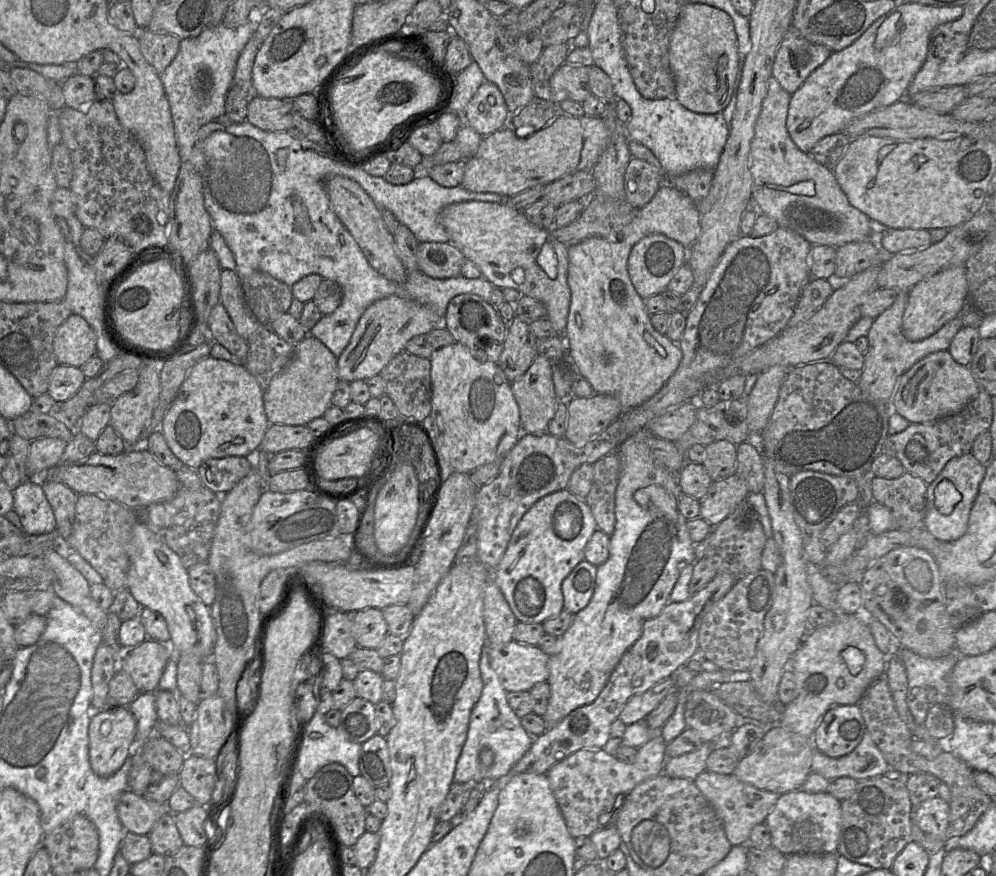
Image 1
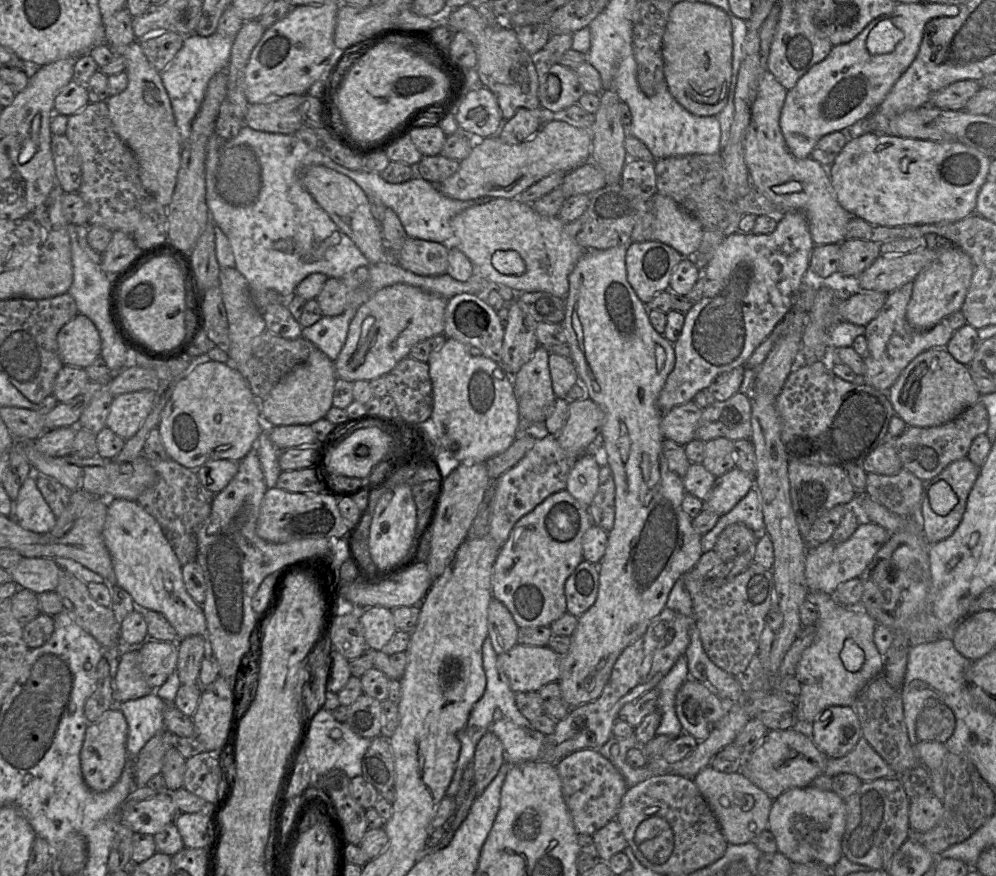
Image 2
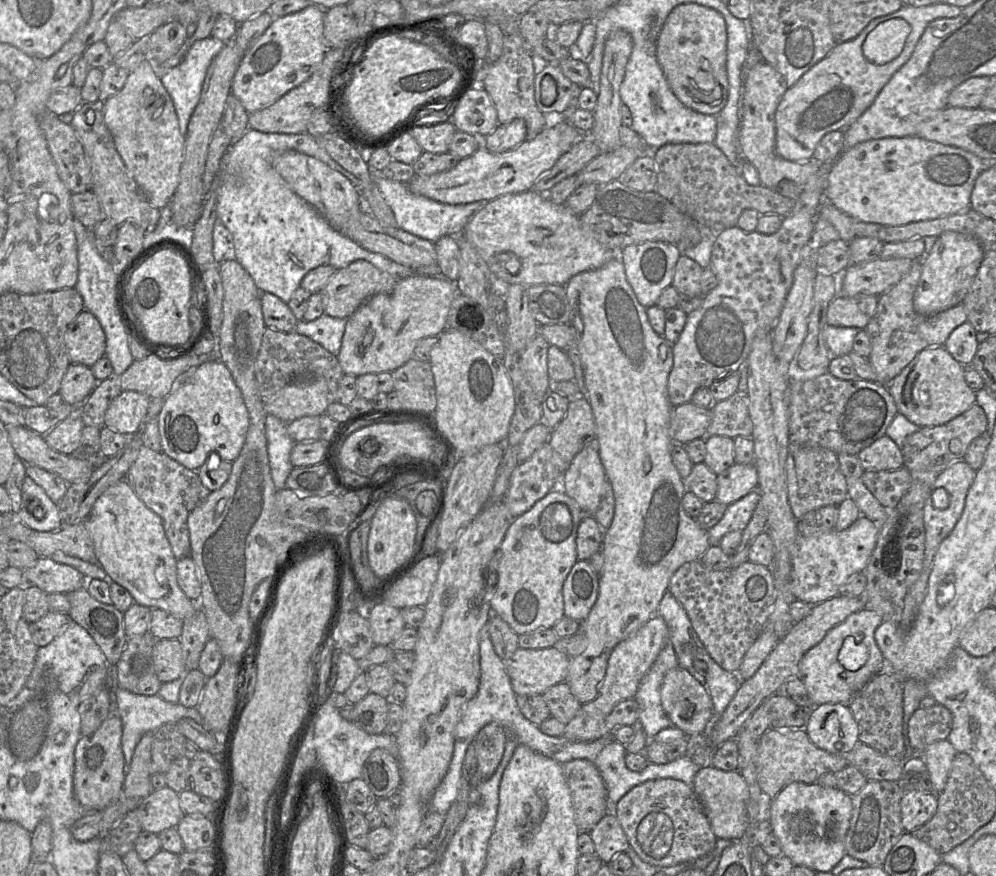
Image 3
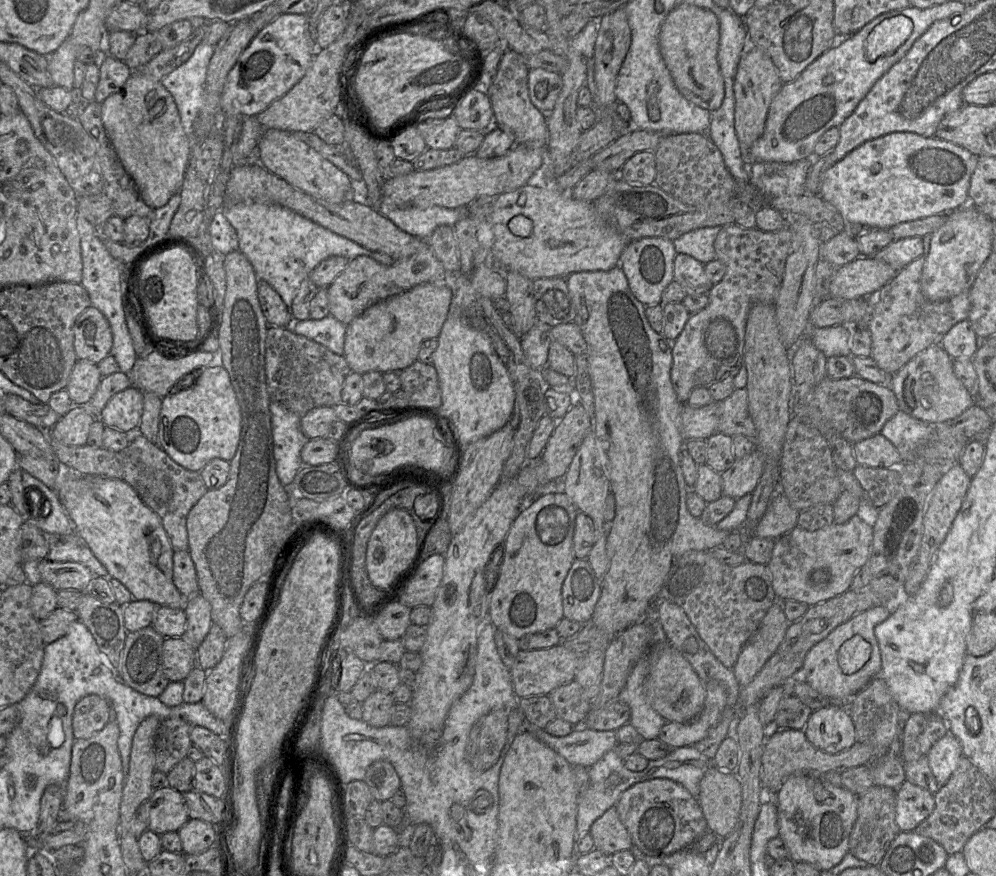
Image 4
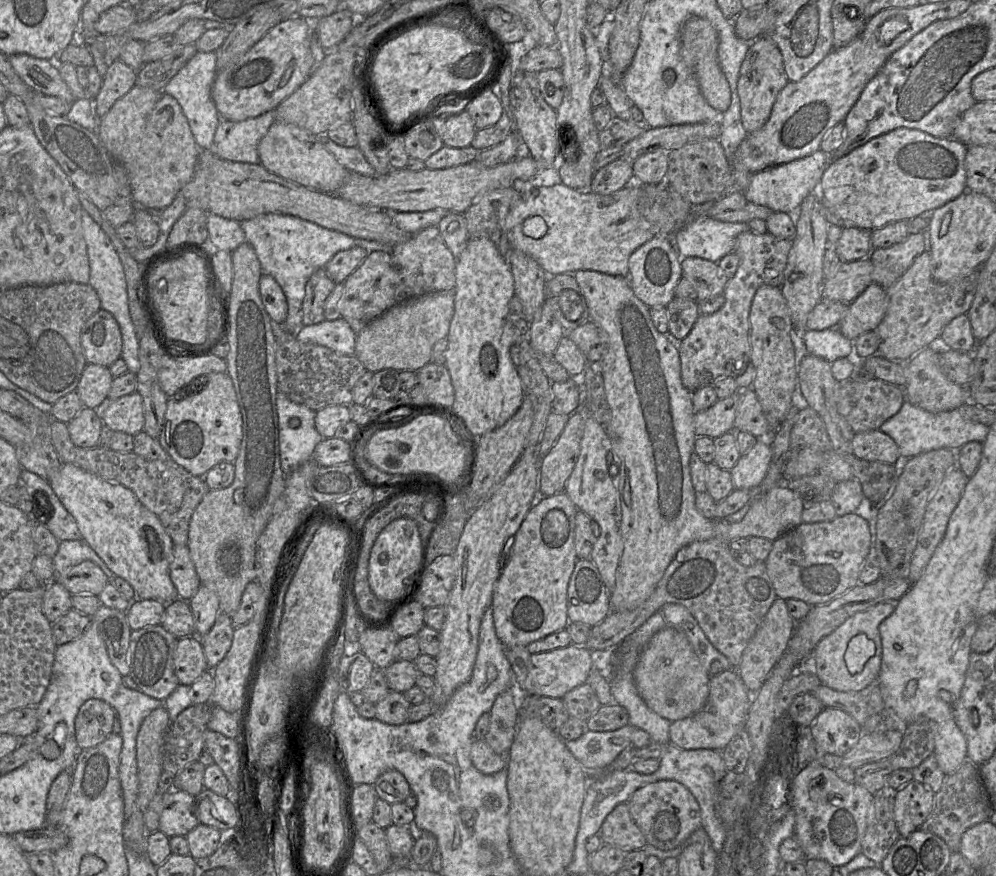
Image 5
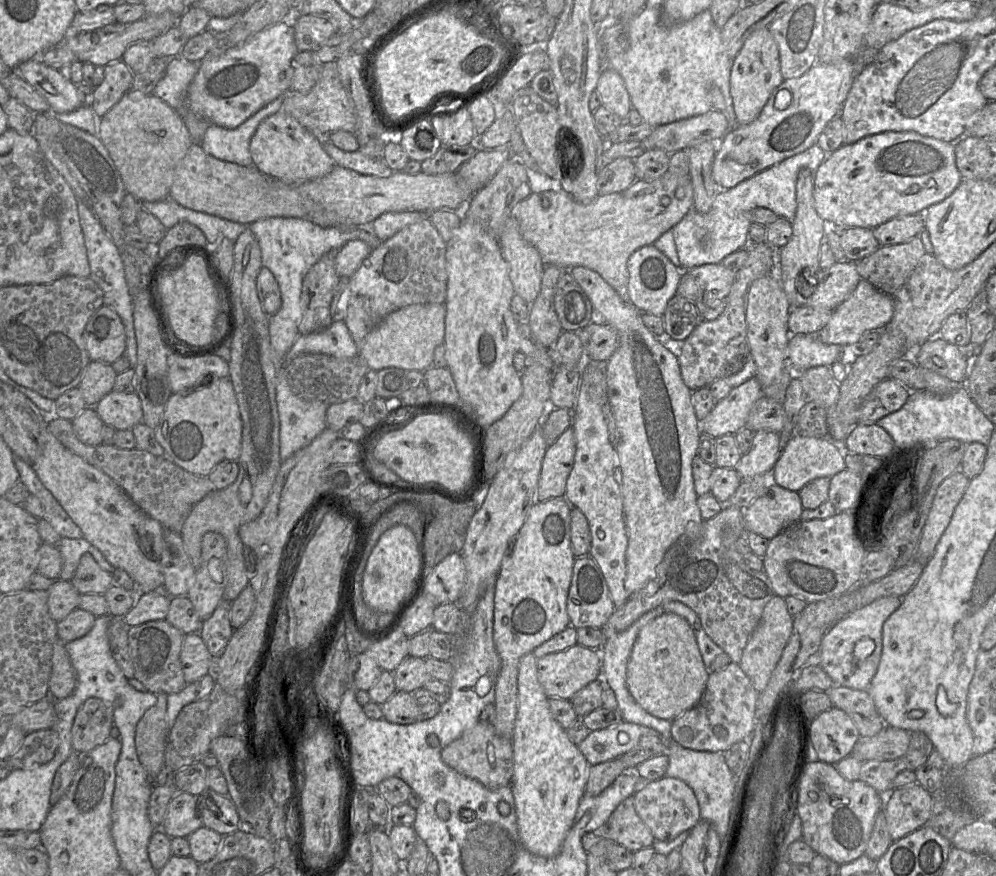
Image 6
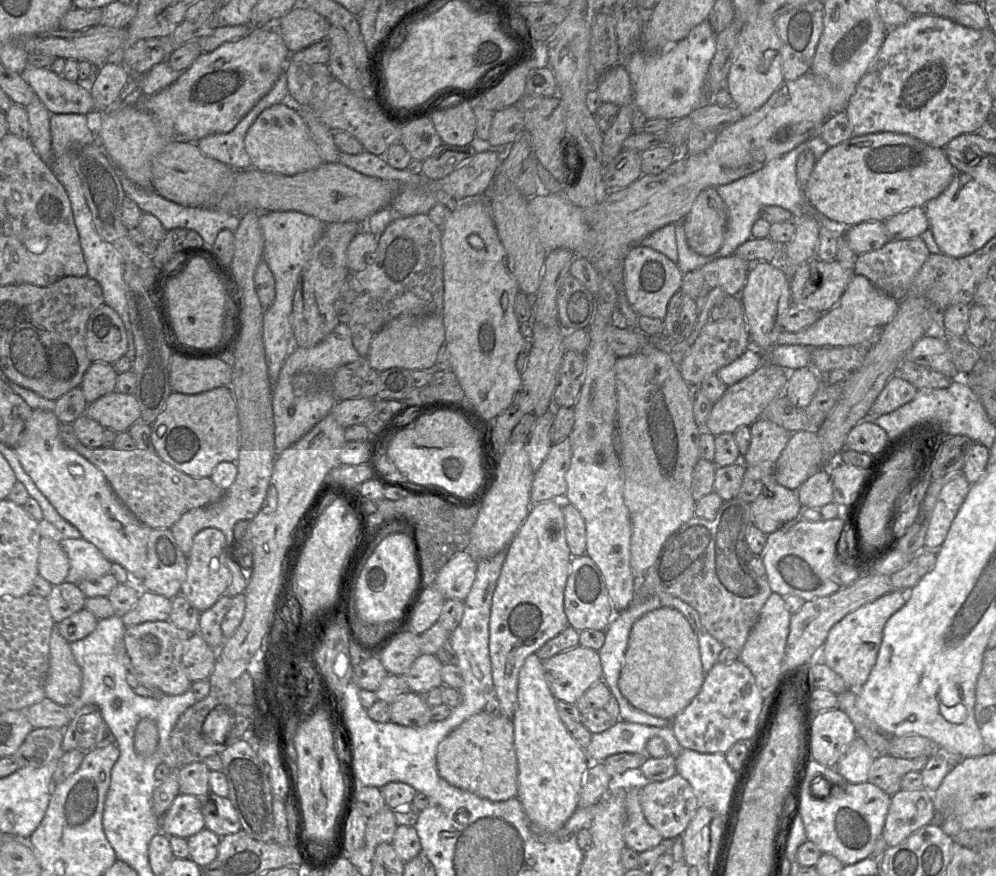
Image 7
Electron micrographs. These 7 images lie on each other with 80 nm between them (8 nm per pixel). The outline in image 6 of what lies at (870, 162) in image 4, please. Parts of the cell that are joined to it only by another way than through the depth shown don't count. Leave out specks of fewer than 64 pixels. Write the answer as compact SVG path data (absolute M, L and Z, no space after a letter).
M887 131L870 136L866 136L855 143L843 144L837 150L828 153L825 160L821 163L814 174L813 199L815 208L820 217L830 226L837 227L861 227L874 229L881 224L901 216L924 214L926 209L936 203L939 203L950 196L962 181L961 174L957 169L955 162L955 143L944 142L932 137L923 136L914 131L896 132Z

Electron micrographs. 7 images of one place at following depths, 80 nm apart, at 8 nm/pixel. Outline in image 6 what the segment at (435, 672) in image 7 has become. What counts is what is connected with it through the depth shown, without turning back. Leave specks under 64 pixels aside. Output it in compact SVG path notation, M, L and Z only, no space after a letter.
M407 656L393 671L397 691L408 693L423 688L424 684L432 679L429 674L425 660L419 657Z

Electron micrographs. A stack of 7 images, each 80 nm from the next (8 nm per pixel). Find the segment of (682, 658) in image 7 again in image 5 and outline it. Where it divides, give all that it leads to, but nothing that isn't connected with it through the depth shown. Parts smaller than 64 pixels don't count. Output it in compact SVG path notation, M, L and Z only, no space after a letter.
M668 625L648 641L640 653L633 677L647 706L671 722L699 712L709 697L710 674L704 670L685 633Z

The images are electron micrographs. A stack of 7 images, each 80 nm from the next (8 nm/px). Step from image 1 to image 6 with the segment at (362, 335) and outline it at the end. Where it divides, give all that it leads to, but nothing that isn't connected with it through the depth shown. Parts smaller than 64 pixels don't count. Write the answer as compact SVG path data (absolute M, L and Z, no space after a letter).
M412 304L395 310L366 336L359 355L375 371L395 367L424 372L433 365L435 348L444 344L445 317L445 304Z

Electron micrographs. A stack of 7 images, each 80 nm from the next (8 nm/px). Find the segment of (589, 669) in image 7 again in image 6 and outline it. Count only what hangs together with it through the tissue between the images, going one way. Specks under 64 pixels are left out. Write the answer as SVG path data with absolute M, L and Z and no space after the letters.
M575 644L566 650L547 654L537 659L538 679L549 698L571 700L588 684L602 680L602 658L600 650Z

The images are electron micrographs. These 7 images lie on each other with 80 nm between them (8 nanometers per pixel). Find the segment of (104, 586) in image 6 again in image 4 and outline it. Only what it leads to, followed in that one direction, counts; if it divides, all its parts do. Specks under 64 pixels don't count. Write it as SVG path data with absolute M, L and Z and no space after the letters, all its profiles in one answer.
M40 560L39 572L42 582L48 583L55 590L77 590L85 592L94 577L86 566L76 562L54 562Z

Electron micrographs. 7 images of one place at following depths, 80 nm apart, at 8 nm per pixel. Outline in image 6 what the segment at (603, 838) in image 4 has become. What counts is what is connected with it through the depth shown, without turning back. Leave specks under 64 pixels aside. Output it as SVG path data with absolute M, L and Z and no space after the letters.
M634 797L625 799L610 816L603 833L632 852L652 847L653 834L636 812Z

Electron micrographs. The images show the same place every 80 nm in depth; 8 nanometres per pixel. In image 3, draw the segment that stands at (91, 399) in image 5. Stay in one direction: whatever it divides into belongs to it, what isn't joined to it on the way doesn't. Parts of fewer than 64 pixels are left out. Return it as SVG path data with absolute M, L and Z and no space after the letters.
M70 364L60 386L63 400L72 405L82 404L98 384L91 367L83 364Z

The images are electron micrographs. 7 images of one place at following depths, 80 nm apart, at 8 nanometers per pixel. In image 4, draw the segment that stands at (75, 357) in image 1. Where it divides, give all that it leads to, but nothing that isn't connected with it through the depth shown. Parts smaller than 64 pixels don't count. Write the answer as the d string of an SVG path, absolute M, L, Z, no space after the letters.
M93 306L85 309L73 326L74 349L78 360L98 364L110 355L113 335L104 314Z

